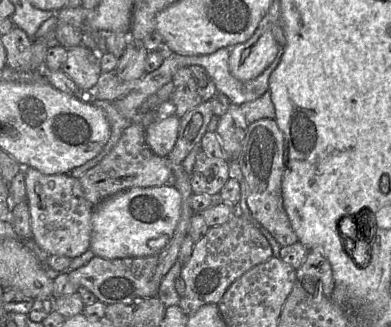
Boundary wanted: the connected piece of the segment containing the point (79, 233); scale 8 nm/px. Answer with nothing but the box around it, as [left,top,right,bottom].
[25,167,94,258]

